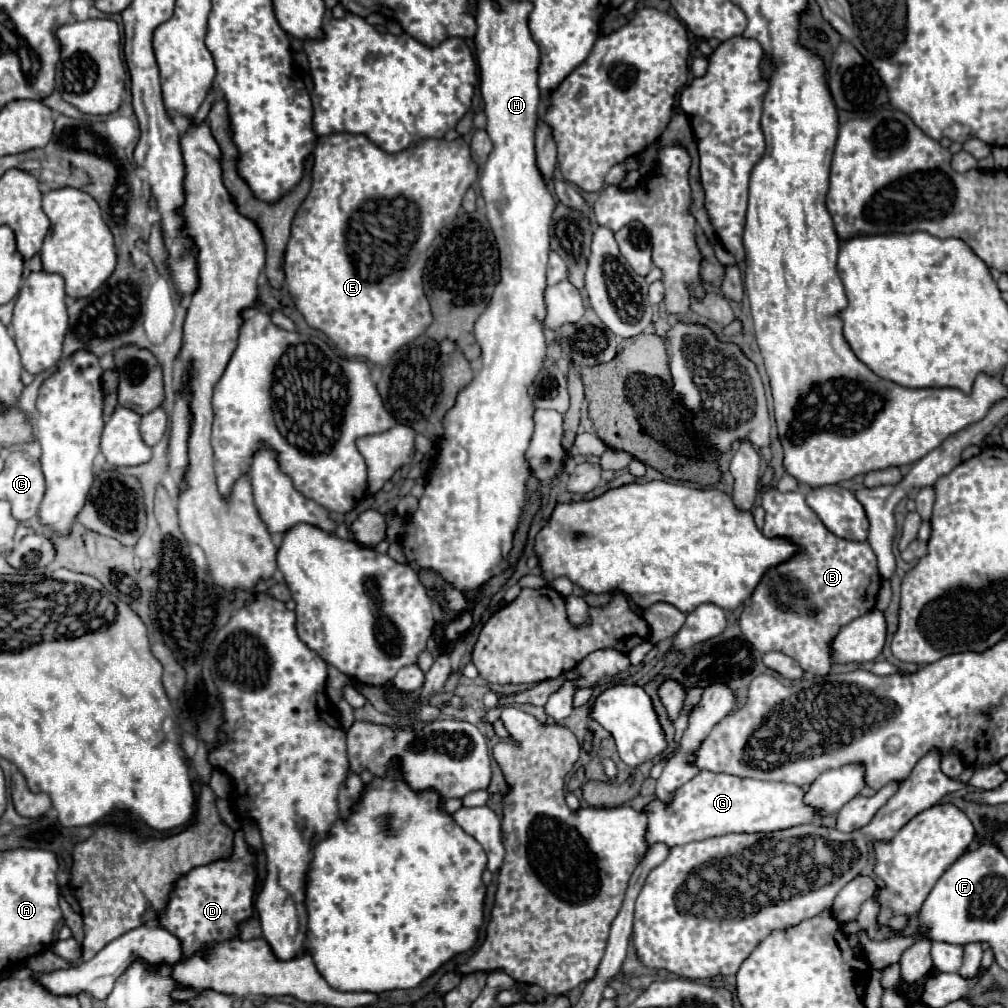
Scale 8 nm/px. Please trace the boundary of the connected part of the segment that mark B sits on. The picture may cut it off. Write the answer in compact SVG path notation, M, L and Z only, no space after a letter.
M769 488L763 492L765 508L765 536L789 536L793 538L803 550L795 554L791 560L779 564L777 568L769 570L763 580L759 582L753 596L747 600L743 614L741 614L741 632L747 642L751 642L759 652L771 652L779 650L793 660L799 662L799 666L805 672L811 672L815 676L825 676L831 668L831 650L829 642L839 632L841 626L849 624L851 620L871 612L875 608L881 576L877 570L875 554L871 552L871 546L867 542L851 542L843 540L835 534L831 534L819 516L807 506L803 492L779 492L777 488Z

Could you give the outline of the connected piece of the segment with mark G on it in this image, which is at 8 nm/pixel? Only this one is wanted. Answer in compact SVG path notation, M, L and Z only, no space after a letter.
M703 770L675 792L675 798L669 806L653 800L645 808L645 812L649 814L647 842L663 842L673 848L693 840L723 836L729 832L775 832L799 824L809 824L817 820L819 814L815 808L803 802L803 796L805 792L795 784L737 778Z

